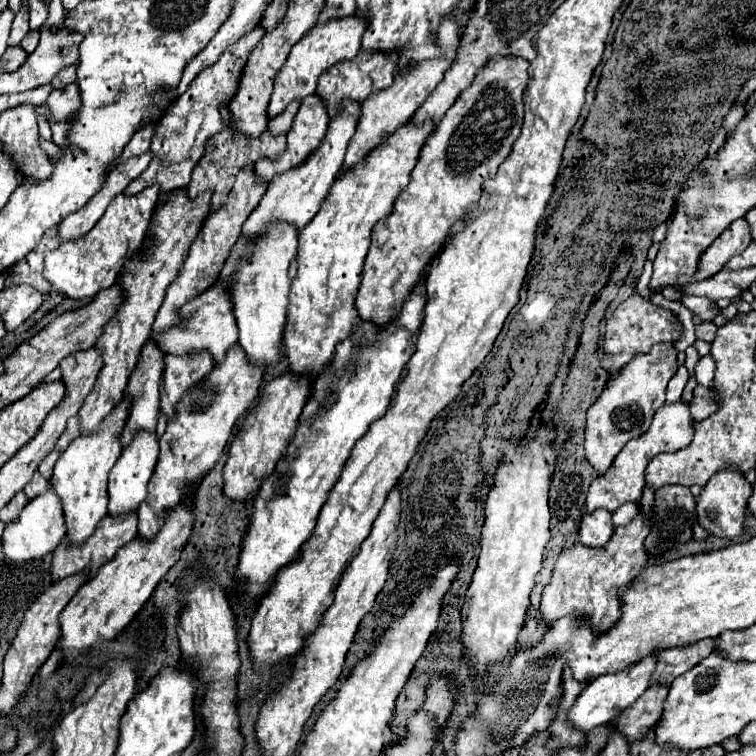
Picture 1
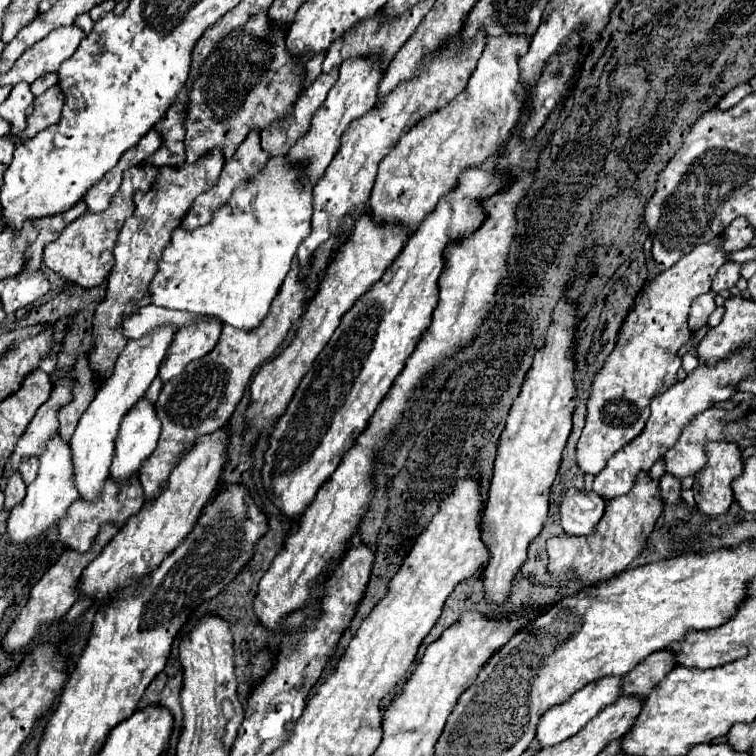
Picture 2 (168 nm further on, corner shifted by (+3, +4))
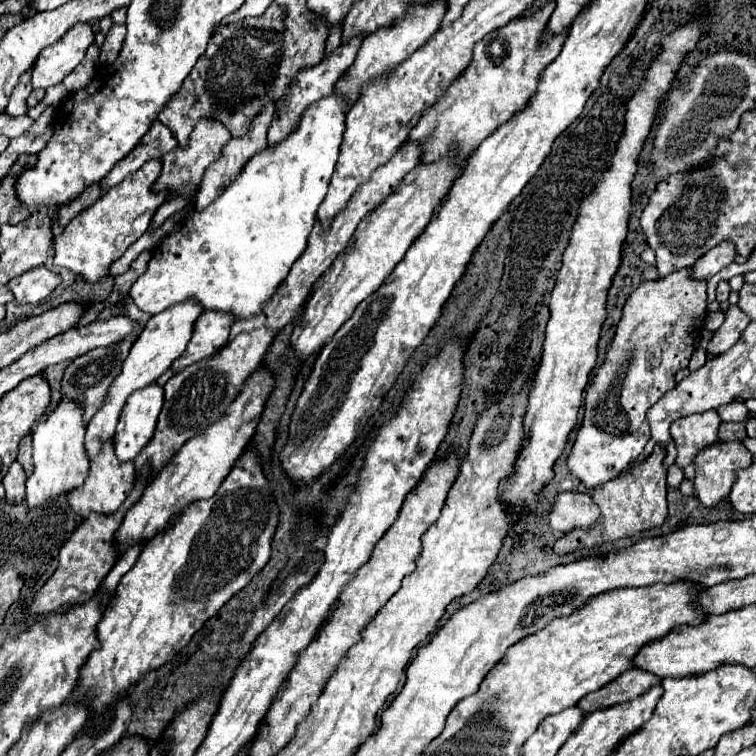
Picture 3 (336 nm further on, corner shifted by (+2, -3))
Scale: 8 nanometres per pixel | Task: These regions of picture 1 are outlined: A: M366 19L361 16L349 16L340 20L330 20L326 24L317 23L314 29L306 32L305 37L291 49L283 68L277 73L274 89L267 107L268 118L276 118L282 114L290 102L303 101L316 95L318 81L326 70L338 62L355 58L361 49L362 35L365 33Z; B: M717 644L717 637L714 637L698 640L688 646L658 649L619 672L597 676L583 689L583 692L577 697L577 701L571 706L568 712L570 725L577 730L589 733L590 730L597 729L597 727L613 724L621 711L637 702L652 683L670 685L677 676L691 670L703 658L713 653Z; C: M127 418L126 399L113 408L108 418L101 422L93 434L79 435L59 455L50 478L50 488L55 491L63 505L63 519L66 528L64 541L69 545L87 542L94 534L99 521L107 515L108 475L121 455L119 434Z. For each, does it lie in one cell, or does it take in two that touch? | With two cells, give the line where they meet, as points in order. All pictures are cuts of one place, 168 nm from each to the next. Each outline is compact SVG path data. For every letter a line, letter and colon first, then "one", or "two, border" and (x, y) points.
A: one
B: two, border (662, 649), (657, 654), (656, 665), (651, 674), (652, 682)
C: one

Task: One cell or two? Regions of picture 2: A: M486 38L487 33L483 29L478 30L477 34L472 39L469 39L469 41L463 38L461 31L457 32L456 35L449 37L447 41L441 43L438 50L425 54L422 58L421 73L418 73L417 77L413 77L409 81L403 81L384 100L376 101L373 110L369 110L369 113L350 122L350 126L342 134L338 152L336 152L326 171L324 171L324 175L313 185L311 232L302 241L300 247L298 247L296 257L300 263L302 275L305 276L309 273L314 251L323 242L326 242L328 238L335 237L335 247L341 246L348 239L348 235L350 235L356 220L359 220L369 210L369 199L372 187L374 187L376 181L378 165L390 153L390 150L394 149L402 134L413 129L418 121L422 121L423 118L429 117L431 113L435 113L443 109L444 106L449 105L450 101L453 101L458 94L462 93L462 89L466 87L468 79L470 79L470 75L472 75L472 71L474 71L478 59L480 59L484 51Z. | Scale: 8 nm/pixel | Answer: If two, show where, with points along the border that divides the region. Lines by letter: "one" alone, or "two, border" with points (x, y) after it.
A: one

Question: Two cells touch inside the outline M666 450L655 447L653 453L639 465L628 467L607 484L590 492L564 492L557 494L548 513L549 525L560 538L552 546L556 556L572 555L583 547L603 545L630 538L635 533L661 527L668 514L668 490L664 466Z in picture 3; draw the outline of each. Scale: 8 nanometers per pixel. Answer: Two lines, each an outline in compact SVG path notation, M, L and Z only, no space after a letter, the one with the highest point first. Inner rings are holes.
M655 447L653 453L639 465L628 467L624 472L607 484L594 488L591 498L597 504L601 516L588 530L573 530L561 535L552 546L556 556L572 555L583 547L603 545L619 539L630 538L635 533L651 528L661 527L668 514L668 490L664 466L666 450Z
M591 491L557 494L553 508L548 513L549 525L560 535L573 530L588 530L595 525L599 516L601 512L591 498Z

